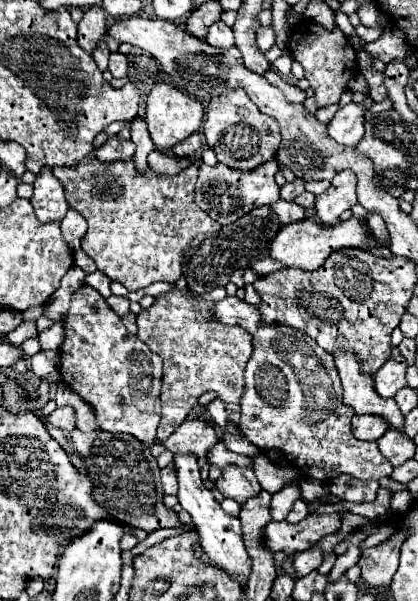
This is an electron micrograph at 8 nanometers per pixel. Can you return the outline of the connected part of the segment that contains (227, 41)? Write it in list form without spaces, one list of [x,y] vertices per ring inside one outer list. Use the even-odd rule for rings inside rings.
[[[216,21],[210,25],[208,29],[208,35],[206,35],[206,41],[212,45],[212,47],[222,47],[222,49],[228,49],[234,45],[234,35],[232,35],[232,29],[228,25],[224,25],[222,21]]]

